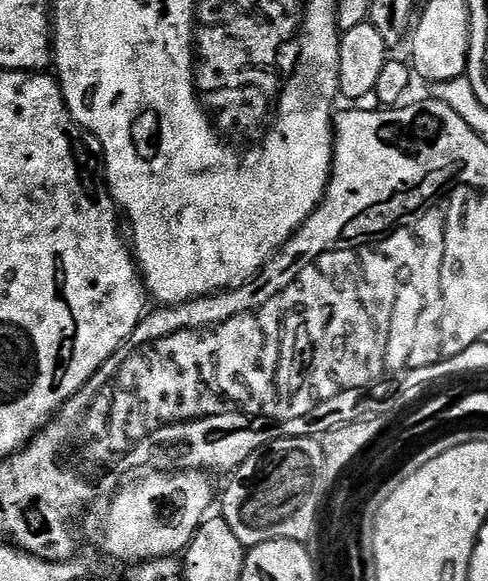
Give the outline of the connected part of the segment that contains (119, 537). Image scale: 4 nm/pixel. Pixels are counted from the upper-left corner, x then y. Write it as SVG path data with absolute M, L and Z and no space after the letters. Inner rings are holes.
M156 469L151 472L153 475L148 475L145 479L140 479L137 483L128 483L116 495L116 500L109 505L104 511L104 520L100 523L100 547L112 559L121 559L122 562L128 563L127 565L139 565L147 563L149 559L167 559L169 557L179 556L181 553L187 551L190 541L196 536L196 531L200 528L201 523L204 522L208 511L212 507L212 498L217 498L218 491L212 488L212 483L207 474L203 471L177 471L169 473L164 469Z

